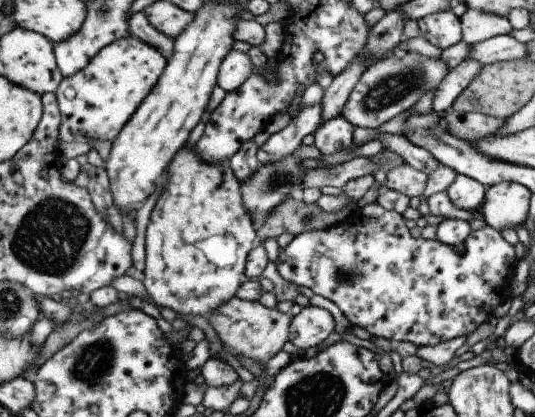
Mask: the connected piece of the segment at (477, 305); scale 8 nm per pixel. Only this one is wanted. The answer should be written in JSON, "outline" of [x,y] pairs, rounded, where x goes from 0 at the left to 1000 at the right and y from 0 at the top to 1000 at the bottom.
{"outline":[[[697,484],[675,499],[664,501],[656,520],[649,530],[634,532],[634,540],[621,540],[598,552],[581,552],[563,556],[548,566],[544,578],[518,604],[518,621],[510,628],[514,633],[518,655],[533,671],[550,679],[559,688],[574,688],[581,693],[587,705],[600,707],[624,727],[634,746],[650,765],[656,784],[677,784],[690,799],[690,803],[703,803],[725,813],[738,813],[746,820],[768,820],[779,832],[793,827],[813,827],[819,820],[858,808],[858,803],[879,803],[880,799],[893,799],[897,779],[903,770],[910,770],[923,751],[925,736],[933,727],[940,727],[944,717],[953,712],[953,676],[950,659],[959,652],[964,638],[966,619],[959,604],[959,590],[953,588],[936,564],[933,552],[921,549],[914,542],[905,542],[893,552],[880,552],[873,568],[860,580],[858,590],[837,590],[821,583],[817,576],[796,576],[787,568],[772,571],[764,561],[764,552],[757,544],[757,528],[751,513],[731,504],[718,504],[708,489]]]}

